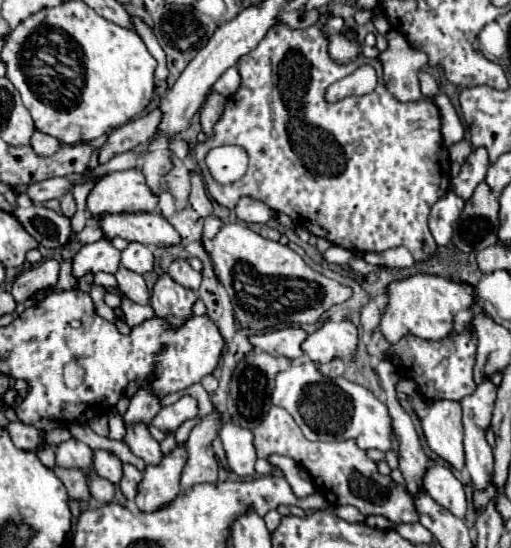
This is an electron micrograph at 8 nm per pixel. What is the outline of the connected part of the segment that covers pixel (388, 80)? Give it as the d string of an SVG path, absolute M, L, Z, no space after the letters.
M389 30L385 34L387 50L379 54L379 62L383 64L383 80L387 90L401 102L421 100L423 94L419 90L417 74L427 64L427 54L409 46L403 34Z

